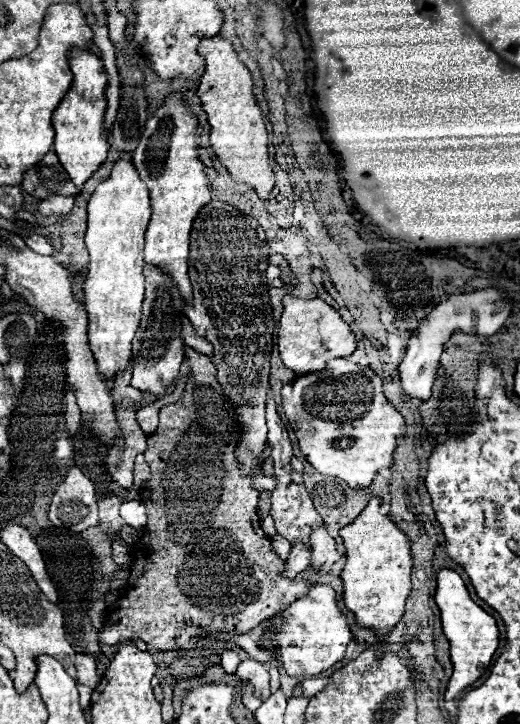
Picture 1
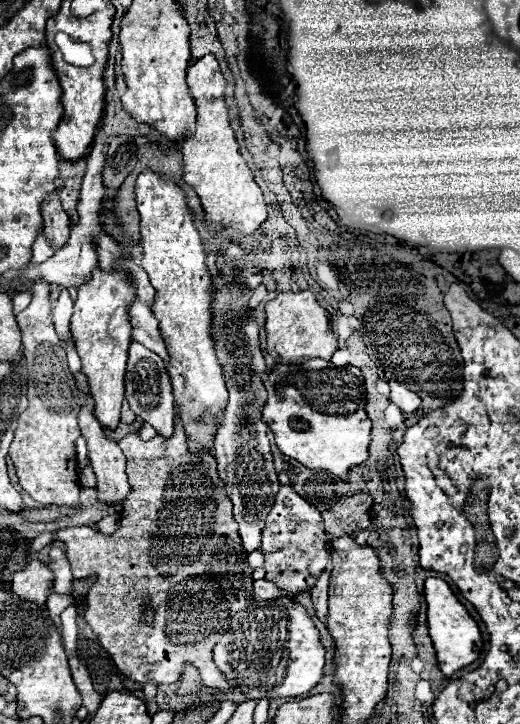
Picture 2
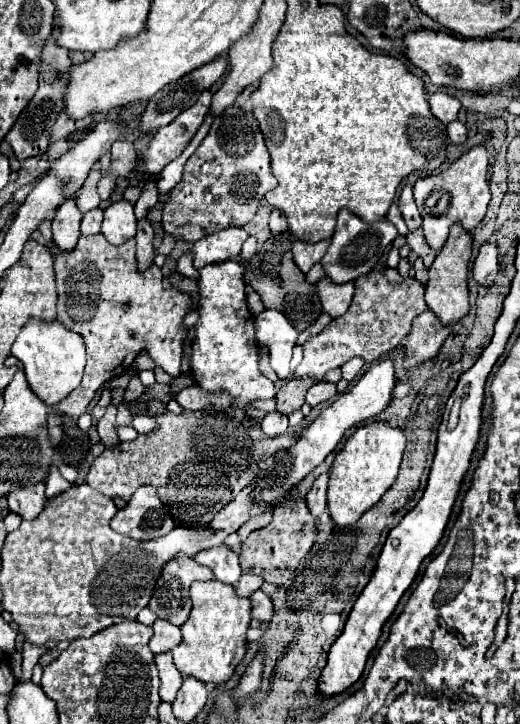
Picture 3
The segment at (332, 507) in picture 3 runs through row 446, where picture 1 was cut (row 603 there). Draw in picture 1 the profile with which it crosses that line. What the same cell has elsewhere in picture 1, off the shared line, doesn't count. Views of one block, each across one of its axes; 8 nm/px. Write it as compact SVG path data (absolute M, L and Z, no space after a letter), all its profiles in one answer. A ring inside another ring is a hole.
M372 498L362 514L340 530L346 546L346 564L342 570L342 602L354 614L356 624L372 630L378 638L390 634L404 614L404 602L410 594L410 542L396 524L380 514L380 500Z

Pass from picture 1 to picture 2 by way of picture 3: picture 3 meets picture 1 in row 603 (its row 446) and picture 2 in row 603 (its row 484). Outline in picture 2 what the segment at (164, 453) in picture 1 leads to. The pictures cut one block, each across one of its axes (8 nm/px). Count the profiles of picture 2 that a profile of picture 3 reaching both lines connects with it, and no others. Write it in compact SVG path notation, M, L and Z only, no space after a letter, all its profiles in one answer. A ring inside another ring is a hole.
M178 416L174 422L176 430L170 440L156 436L150 442L136 442L136 434L128 434L118 442L128 460L126 472L134 490L124 502L124 508L100 504L94 490L82 486L80 502L84 504L84 508L72 516L66 516L70 528L56 532L54 540L66 544L66 556L70 560L74 578L86 578L90 572L98 572L98 578L88 592L88 610L84 618L98 634L100 644L112 656L122 676L140 684L172 684L180 678L182 664L192 662L200 670L204 686L220 690L222 694L230 694L228 682L212 660L212 646L216 644L216 638L208 634L226 632L232 616L248 604L248 598L252 594L252 568L246 562L246 554L238 536L238 524L232 518L232 502L228 500L224 484L218 478L216 460L208 454L190 456L188 440ZM120 510L122 524L116 534L102 536L100 532L90 528L90 524L100 522L102 518ZM144 600L150 600L154 608L156 618L152 624L140 622Z

